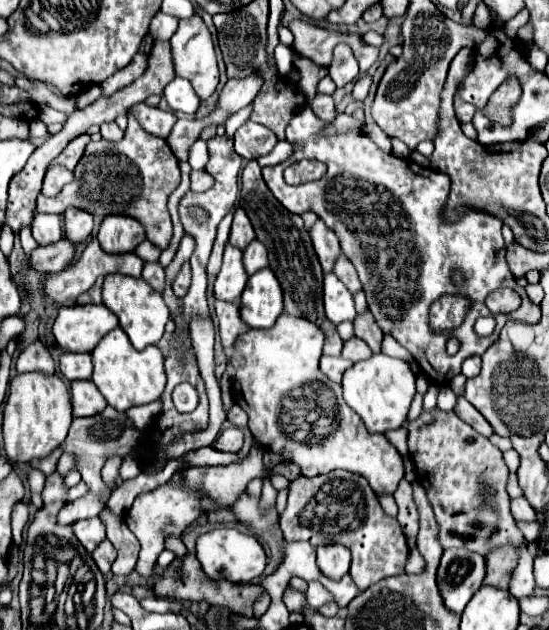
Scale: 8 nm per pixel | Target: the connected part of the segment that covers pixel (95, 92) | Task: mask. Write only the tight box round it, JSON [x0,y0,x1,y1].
[77,85,101,109]

